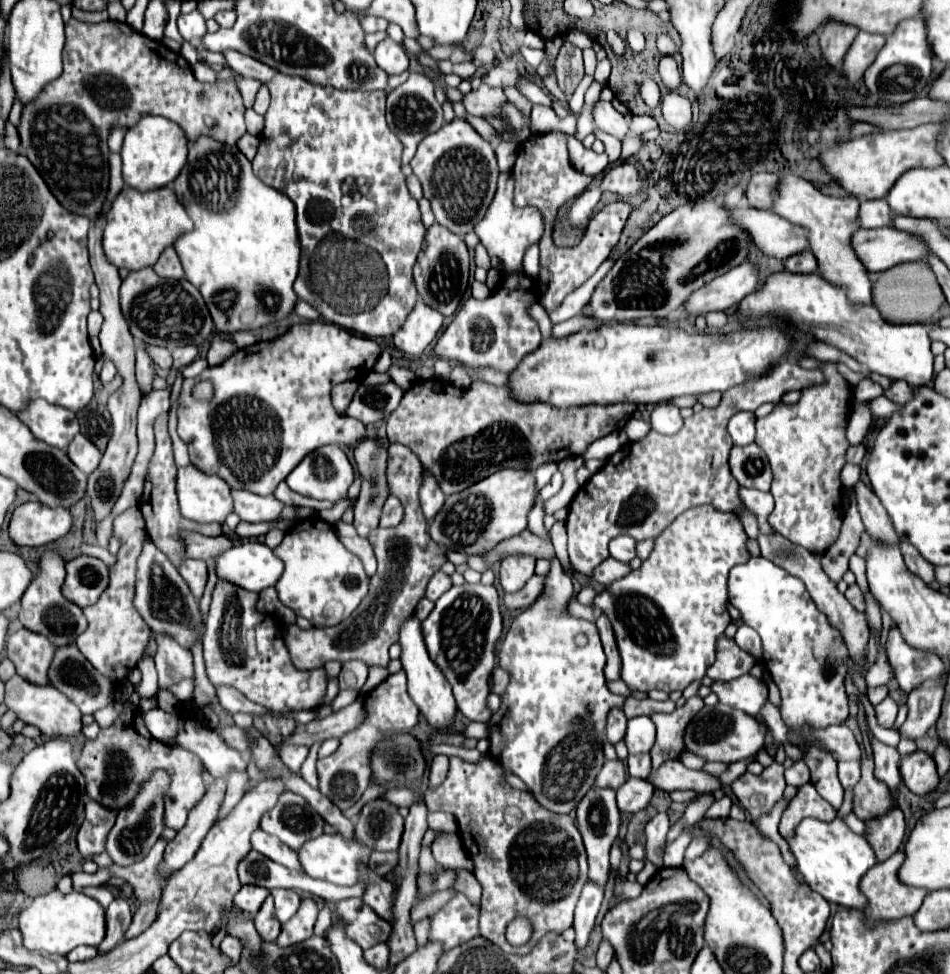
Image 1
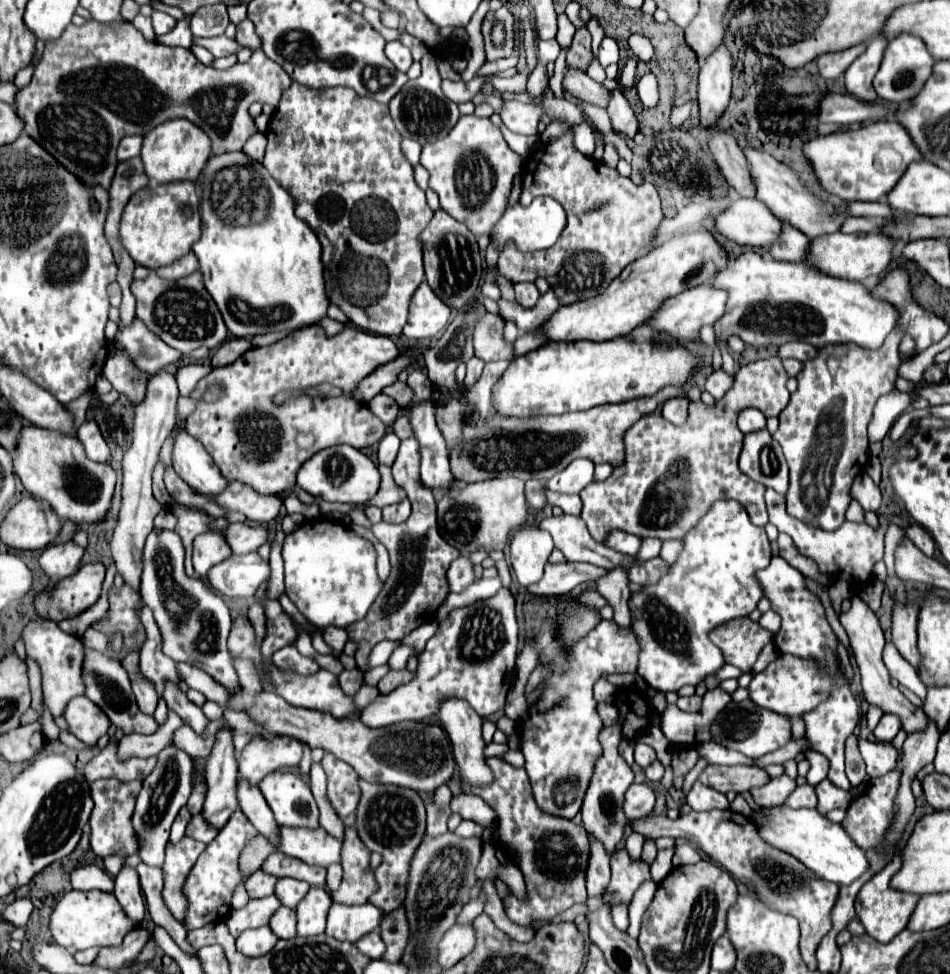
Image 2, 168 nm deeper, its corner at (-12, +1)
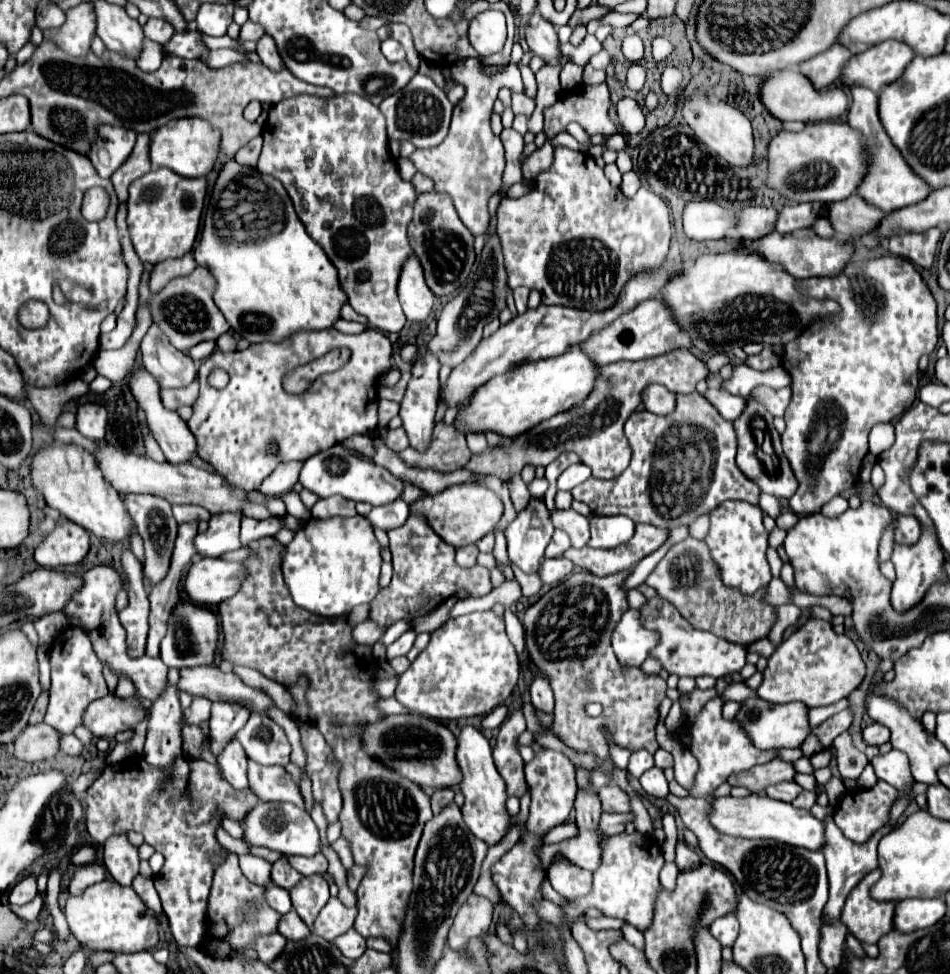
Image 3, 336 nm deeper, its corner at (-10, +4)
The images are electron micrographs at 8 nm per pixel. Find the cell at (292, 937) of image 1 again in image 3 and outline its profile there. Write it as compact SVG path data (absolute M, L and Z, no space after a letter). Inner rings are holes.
M323 876L301 878L289 892L291 892L295 912L311 928L313 920L319 914L319 910L329 900L329 884L327 884L327 880Z

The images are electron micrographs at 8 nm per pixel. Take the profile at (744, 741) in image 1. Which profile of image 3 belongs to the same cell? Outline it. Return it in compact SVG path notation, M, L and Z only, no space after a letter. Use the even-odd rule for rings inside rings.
M751 698L743 702L741 712L735 716L735 720L749 732L753 744L761 750L771 748L799 748L803 740L811 734L809 726L809 708L801 702L789 702L789 704L769 704L761 698Z

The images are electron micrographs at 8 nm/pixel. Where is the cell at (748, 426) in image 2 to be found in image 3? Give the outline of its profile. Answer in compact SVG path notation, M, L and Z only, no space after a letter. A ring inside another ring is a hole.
M707 388L703 394L725 420L735 420L741 414L741 408L745 408L745 400L741 396L733 396L723 388Z

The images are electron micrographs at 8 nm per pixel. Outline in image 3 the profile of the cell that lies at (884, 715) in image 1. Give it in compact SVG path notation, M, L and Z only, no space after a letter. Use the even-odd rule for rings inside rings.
M869 724L865 730L863 730L863 740L869 744L869 746L881 746L889 740L889 728L881 726L881 724Z

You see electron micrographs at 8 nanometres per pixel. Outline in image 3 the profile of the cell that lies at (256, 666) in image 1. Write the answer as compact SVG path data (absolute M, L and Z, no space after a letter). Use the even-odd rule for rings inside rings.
M385 698L385 700L379 700L377 702L377 708L385 714L405 714L405 706L403 704L397 704L397 700L393 698Z

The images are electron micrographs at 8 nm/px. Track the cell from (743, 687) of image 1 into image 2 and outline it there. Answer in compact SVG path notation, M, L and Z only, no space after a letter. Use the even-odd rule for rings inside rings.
M779 655L765 671L755 673L749 683L749 699L769 711L775 711L785 717L797 717L803 715L803 711L815 709L823 699L827 699L827 691L831 689L831 683L845 683L847 679L843 675L835 679L827 679L817 671L813 663L805 663L799 657L793 655Z

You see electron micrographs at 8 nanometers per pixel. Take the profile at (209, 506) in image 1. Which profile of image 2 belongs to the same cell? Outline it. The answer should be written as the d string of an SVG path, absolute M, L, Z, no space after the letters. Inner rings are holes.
M185 429L175 437L173 469L189 487L201 495L215 497L229 485L219 467L215 467L211 455L207 455L207 451L203 451L203 445L195 443L195 439L191 439Z

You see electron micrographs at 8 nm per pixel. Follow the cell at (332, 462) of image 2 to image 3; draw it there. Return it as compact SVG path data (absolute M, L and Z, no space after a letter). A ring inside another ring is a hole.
M335 444L333 448L327 448L325 452L317 452L317 456L311 456L301 470L299 482L303 484L303 488L311 490L319 498L329 498L333 494L339 494L355 502L369 502L373 506L391 504L393 500L401 498L403 492L403 480L387 472L387 468L381 468L369 460L353 456L341 444Z

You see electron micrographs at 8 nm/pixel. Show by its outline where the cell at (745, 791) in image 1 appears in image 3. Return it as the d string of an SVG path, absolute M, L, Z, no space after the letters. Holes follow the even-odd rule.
M781 782L781 784L769 786L765 792L767 792L767 796L771 796L771 798L775 798L775 800L793 802L793 800L803 792L803 788L801 788L797 782Z

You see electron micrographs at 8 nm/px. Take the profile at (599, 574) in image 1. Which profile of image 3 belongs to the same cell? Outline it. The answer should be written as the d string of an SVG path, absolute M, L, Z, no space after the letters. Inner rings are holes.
M547 558L547 560L543 560L543 564L539 568L543 582L549 586L559 584L571 572L573 572L573 564L567 558Z

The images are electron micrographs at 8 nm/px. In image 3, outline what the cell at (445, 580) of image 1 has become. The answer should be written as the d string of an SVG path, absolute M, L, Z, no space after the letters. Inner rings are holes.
M469 544L469 546L461 546L457 548L457 564L463 566L463 568L469 568L469 566L475 566L475 560L477 560L477 546L475 544Z

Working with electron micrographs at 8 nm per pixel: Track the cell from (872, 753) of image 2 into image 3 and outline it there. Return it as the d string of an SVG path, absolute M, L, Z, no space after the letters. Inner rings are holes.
M891 750L885 756L875 756L871 760L877 778L889 782L891 786L895 786L899 792L903 790L913 790L915 780L911 776L911 768L909 768L909 760L903 752Z

